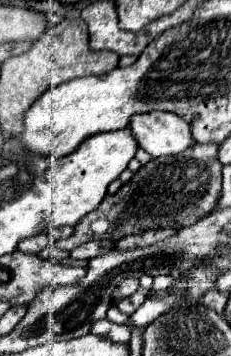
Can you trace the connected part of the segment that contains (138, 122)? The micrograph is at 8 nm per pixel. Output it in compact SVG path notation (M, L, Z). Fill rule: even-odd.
M168 111L136 115L128 123L128 129L136 137L138 147L142 147L152 157L178 155L194 143L190 125L176 113Z

